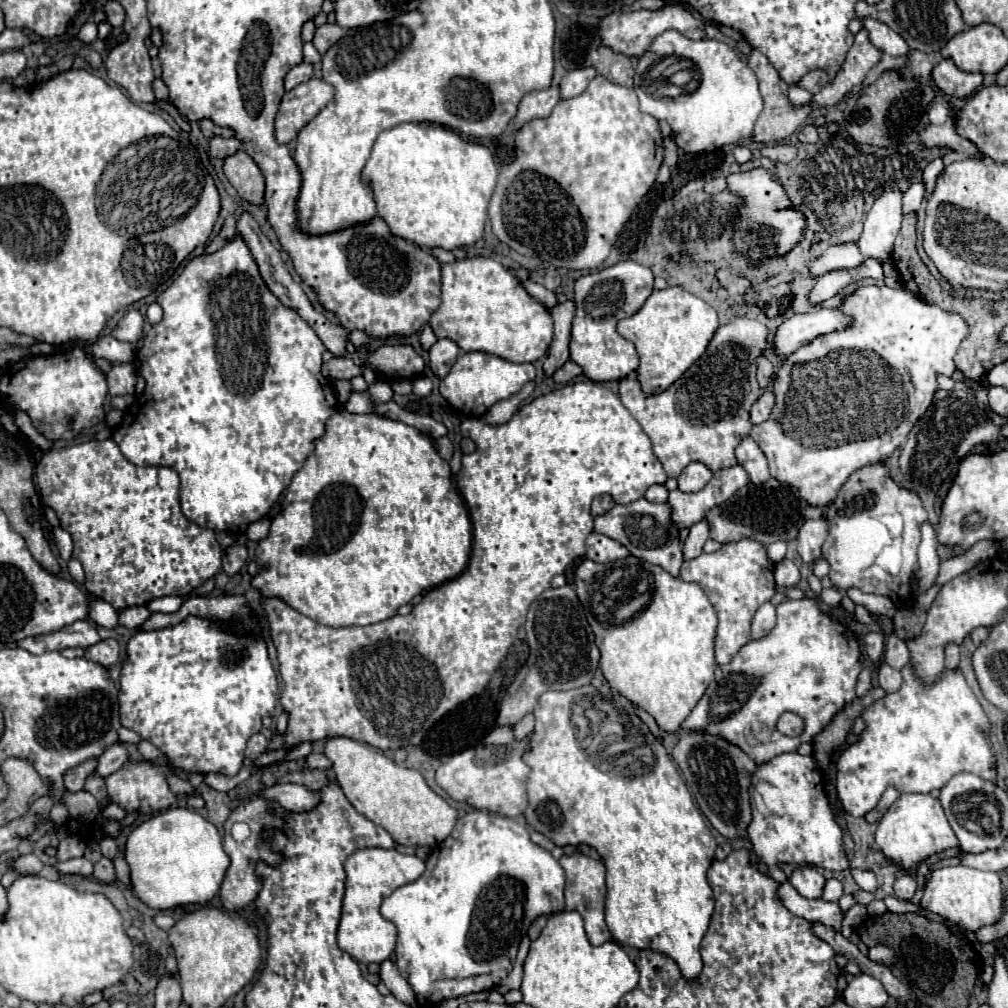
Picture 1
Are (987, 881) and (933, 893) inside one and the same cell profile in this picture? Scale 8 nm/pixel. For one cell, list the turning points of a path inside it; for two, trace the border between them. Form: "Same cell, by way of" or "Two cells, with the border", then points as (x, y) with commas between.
Same cell, by way of (960, 885)

